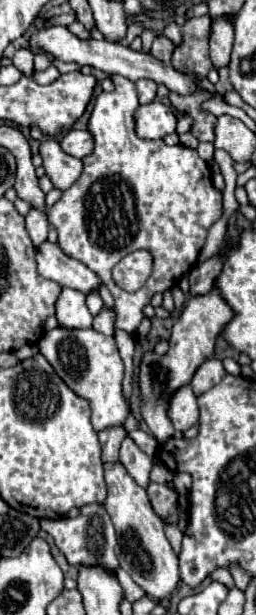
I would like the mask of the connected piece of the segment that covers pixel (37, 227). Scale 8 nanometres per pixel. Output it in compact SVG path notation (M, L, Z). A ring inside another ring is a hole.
M31 209L27 213L27 231L31 241L35 243L35 247L39 247L45 239L47 239L47 229L49 229L49 219L47 213L41 209Z

